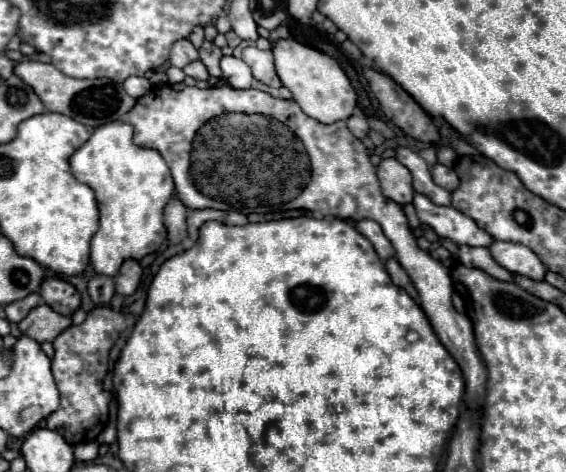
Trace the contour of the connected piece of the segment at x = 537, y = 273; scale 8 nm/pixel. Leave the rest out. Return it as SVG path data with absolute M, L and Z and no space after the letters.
M494 241L488 249L490 249L494 261L514 275L524 275L524 277L530 277L534 281L542 281L546 275L546 267L522 243Z

